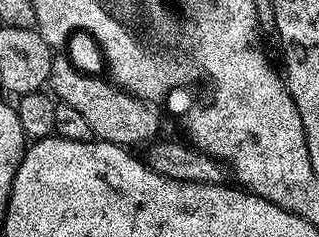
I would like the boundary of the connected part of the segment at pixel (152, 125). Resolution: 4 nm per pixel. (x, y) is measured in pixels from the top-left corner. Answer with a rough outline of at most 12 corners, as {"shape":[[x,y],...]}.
{"shape":[[69,58],[51,62],[47,85],[77,107],[92,138],[150,142],[154,108]]}

